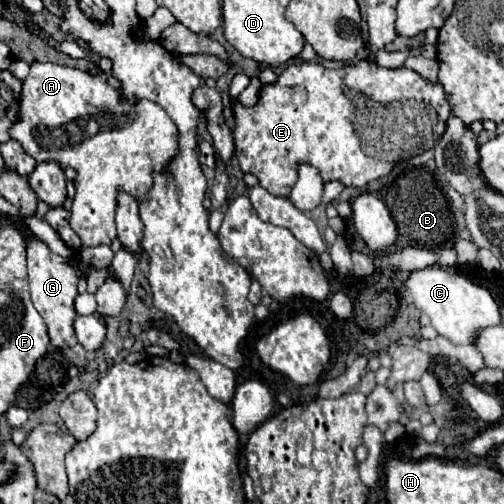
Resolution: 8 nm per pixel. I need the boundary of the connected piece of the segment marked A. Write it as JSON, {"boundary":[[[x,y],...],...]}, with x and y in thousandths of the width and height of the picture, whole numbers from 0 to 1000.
{"boundary":[[[103,123],[60,127],[60,147],[44,167],[40,238],[20,254],[20,270],[36,278],[71,321],[107,317],[127,333],[151,333],[155,349],[147,357],[151,385],[143,401],[139,448],[159,468],[163,488],[218,484],[230,472],[226,421],[234,377],[246,373],[250,381],[262,381],[270,397],[286,393],[294,373],[302,373],[302,341],[325,337],[329,321],[345,310],[349,266],[349,250],[313,206],[298,198],[254,206],[254,198],[246,198],[234,179],[218,175],[214,163],[198,159],[198,151]]]}

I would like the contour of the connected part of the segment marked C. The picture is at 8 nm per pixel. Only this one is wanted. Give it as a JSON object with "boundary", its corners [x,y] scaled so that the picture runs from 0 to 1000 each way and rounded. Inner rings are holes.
{"boundary":[[[841,532],[817,540],[806,556],[806,575],[821,591],[821,607],[853,627],[865,659],[901,683],[940,683],[952,655],[996,647],[992,611],[976,583],[885,532]]]}

